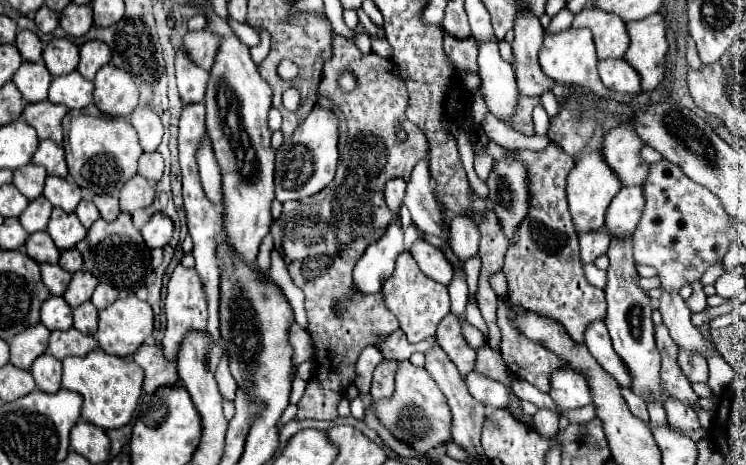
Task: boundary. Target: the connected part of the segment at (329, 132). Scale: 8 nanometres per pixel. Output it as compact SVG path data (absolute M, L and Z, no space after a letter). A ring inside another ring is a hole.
M314 107L312 113L296 127L290 139L282 143L276 151L276 171L274 171L274 185L276 185L276 199L280 203L292 199L304 199L322 191L336 173L338 165L338 119L332 111L324 111Z

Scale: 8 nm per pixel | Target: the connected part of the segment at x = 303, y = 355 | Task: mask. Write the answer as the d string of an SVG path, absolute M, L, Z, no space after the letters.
M292 321L292 325L288 327L288 343L294 349L294 357L292 357L292 365L294 365L292 377L294 379L297 368L302 361L314 361L314 357L312 357L312 343L310 343L308 333L296 321Z

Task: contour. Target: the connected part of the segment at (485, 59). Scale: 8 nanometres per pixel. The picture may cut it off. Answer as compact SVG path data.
M496 41L478 43L478 77L488 111L510 125L518 105L518 89L514 69L500 57Z

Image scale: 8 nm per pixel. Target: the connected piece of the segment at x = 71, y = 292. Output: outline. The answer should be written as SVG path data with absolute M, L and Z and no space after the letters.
M76 271L76 273L72 275L72 281L70 281L66 293L64 293L66 303L68 303L72 309L76 309L76 307L82 305L84 301L90 301L90 297L92 297L96 285L98 285L98 279L96 279L92 273L88 273L88 271Z

